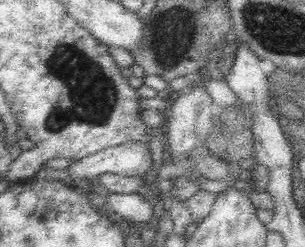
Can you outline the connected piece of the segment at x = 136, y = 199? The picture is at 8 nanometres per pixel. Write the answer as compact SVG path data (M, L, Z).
M143 192L128 195L111 193L105 198L105 204L126 220L141 224L152 220L152 207Z

